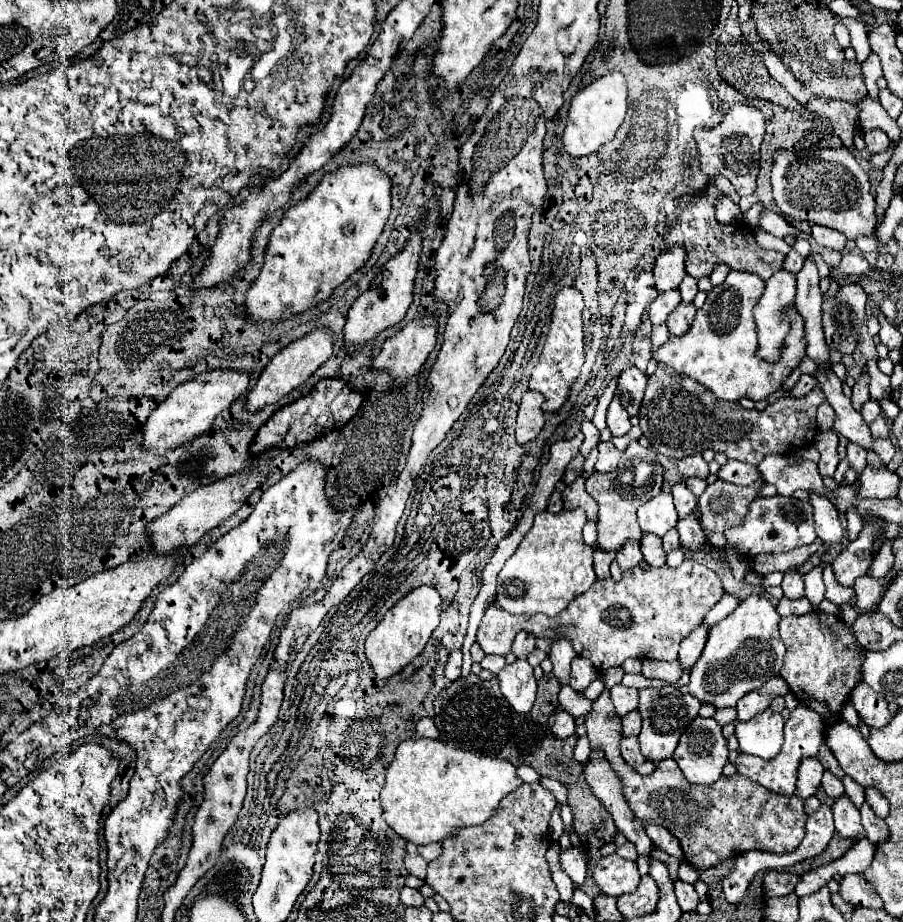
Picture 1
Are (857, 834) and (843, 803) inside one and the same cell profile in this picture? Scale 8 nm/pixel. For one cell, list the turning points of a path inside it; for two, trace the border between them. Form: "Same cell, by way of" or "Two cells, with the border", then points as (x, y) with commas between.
Same cell, by way of (853, 827), (850, 813)

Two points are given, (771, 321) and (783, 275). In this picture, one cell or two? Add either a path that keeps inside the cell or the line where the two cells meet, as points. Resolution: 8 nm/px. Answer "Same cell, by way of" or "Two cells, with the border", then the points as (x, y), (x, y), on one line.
Same cell, by way of (769, 312)

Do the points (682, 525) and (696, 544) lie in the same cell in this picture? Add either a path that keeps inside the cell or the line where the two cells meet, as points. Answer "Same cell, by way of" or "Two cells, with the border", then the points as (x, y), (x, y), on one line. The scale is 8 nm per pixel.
Same cell, by way of (695, 544)

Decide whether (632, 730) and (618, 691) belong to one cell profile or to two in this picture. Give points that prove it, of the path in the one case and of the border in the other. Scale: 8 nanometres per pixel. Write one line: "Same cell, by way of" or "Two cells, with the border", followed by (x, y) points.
Two cells, with the border (621, 717), (626, 716), (627, 714), (629, 714), (629, 712), (635, 711), (637, 709)

